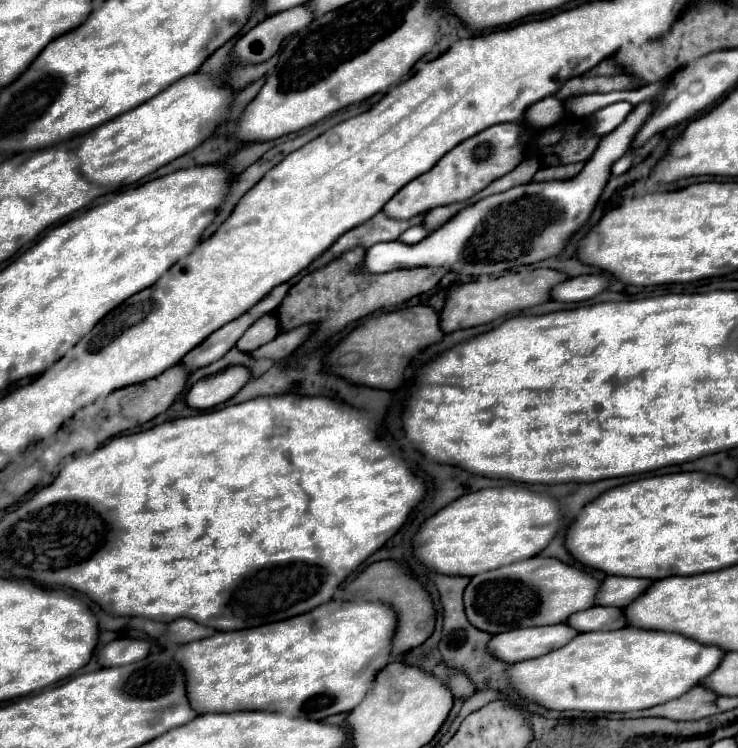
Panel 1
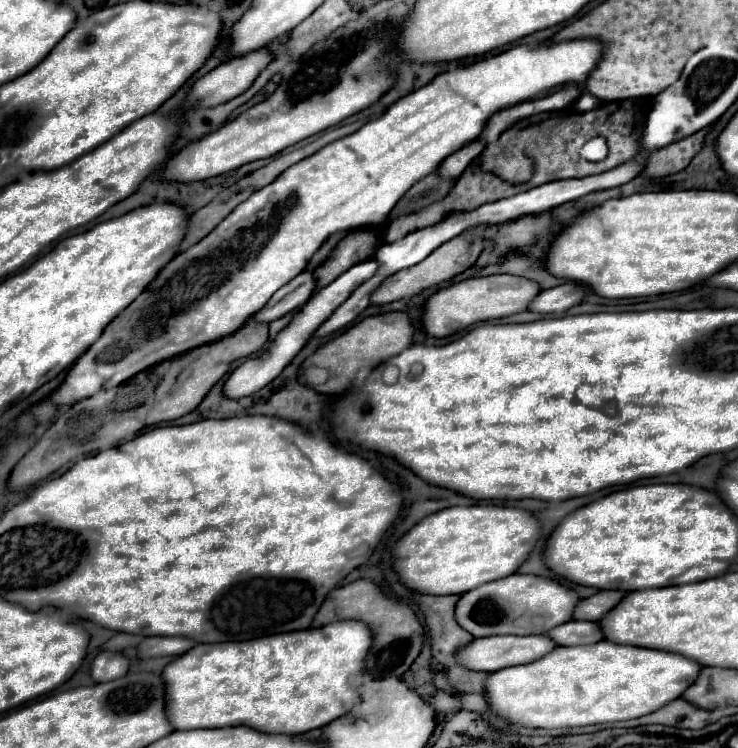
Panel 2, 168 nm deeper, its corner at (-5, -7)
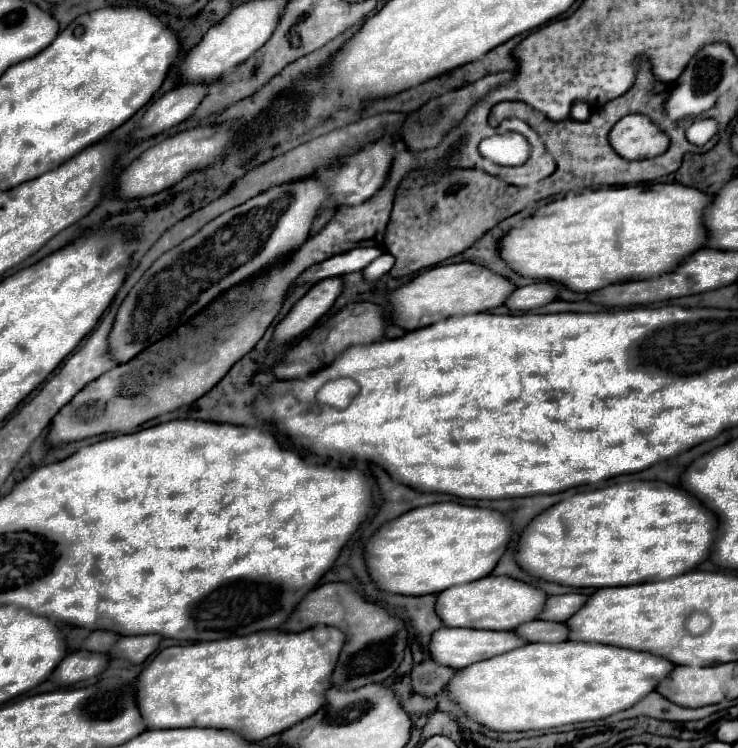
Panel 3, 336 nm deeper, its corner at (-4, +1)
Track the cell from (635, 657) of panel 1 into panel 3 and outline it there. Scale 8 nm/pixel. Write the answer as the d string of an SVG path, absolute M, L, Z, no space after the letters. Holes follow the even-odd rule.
M558 642L524 644L496 658L456 670L448 698L474 722L494 732L526 732L558 728L558 720L602 720L634 706L674 666L648 652L628 648Z

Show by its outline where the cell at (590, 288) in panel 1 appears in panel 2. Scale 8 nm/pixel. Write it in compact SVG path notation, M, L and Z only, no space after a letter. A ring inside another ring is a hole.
M565 282L561 286L543 290L529 306L529 310L533 312L541 312L541 314L563 314L567 312L571 306L583 302L585 290L581 284L577 282Z

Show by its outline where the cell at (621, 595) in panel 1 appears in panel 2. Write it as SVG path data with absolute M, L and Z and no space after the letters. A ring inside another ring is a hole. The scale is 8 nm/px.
M599 590L595 596L579 602L579 606L573 614L573 620L597 622L609 610L613 610L613 606L617 606L617 602L621 602L621 596L625 596L625 592L621 592L621 590Z

